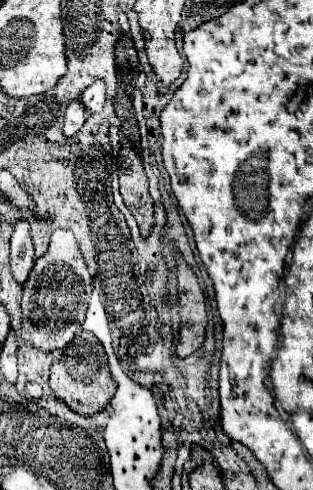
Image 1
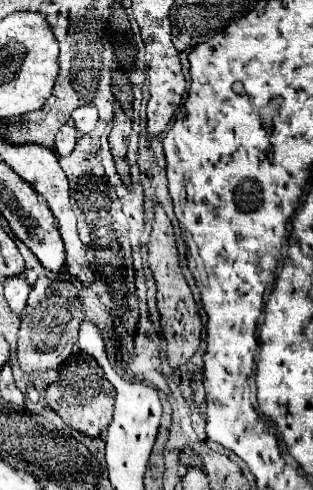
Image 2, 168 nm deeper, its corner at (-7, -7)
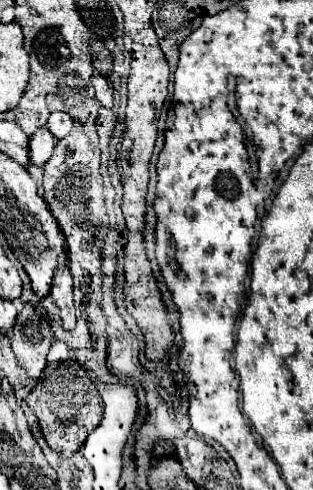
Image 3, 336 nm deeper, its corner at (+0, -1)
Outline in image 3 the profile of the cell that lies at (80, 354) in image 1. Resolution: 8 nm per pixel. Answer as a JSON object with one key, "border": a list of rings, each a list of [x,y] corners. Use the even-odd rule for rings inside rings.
{"border":[[[75,360],[47,364],[35,388],[27,396],[27,404],[39,420],[43,438],[49,448],[59,454],[59,458],[75,454],[85,444],[87,436],[99,426],[103,414],[97,386]]]}

